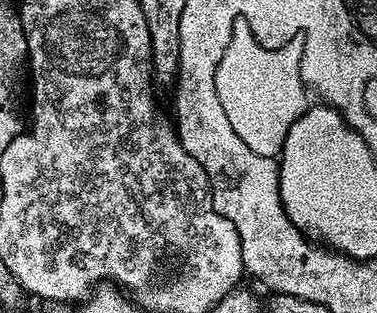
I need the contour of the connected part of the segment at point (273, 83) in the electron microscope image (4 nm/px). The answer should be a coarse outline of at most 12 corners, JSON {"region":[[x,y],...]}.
{"region":[[235,24],[213,75],[233,134],[274,158],[307,108],[293,63]]}

